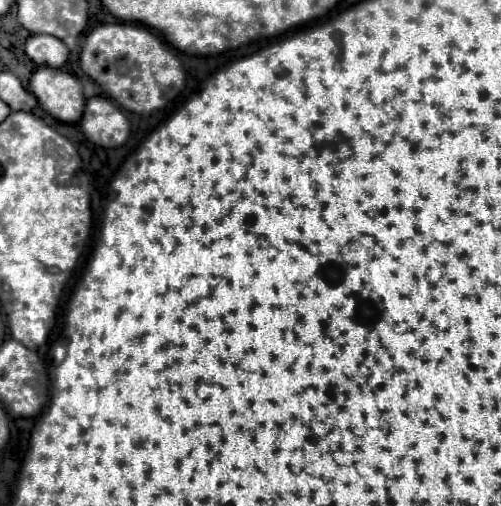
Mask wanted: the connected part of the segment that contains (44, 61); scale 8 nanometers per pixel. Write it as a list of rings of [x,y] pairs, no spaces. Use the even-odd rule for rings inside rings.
[[[29,35],[25,53],[35,65],[47,67],[61,67],[69,57],[69,49],[65,47],[65,43],[53,35]]]

